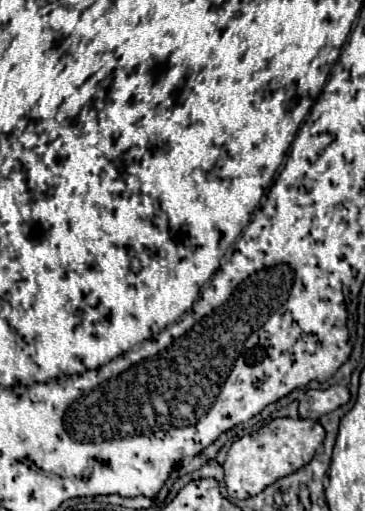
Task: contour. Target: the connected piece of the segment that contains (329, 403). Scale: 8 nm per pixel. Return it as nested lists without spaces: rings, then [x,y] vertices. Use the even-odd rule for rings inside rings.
[[[341,384],[329,386],[325,390],[307,390],[307,396],[309,396],[311,410],[317,412],[317,414],[333,412],[335,408],[349,402],[349,390]]]

